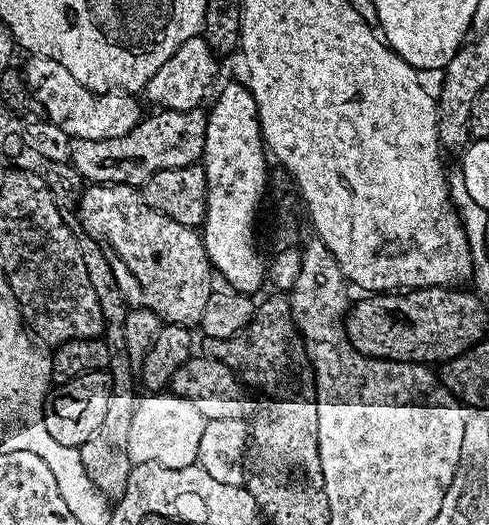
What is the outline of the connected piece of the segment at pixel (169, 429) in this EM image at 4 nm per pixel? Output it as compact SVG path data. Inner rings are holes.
M156 391L151 395L144 396L141 396L136 402L134 419L130 419L130 439L126 442L128 458L131 459L133 465L154 463L162 467L181 469L187 465L197 464L206 424L202 411L198 411L198 407L194 407L194 403L190 403L190 399L178 397L171 391Z

